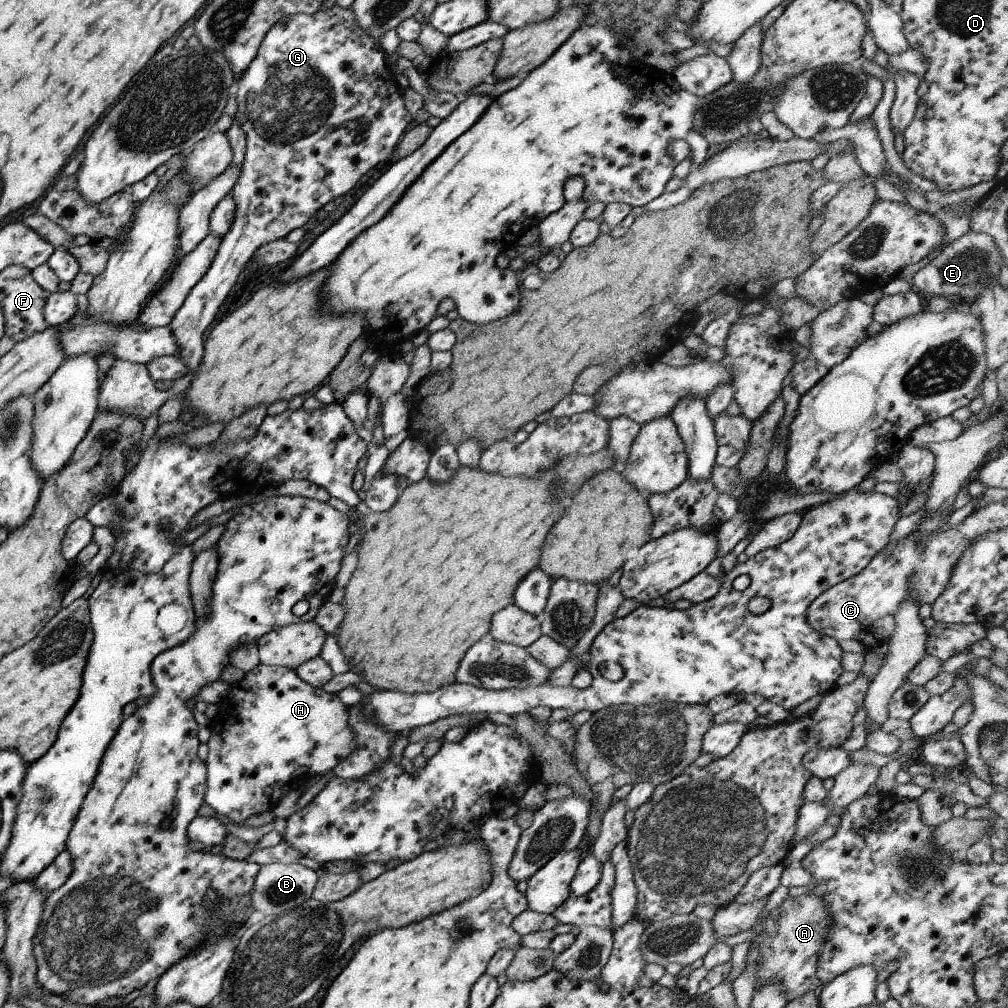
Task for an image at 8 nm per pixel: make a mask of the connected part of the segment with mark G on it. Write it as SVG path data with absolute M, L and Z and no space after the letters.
M335 4L332 8L326 10L320 10L314 14L308 15L306 13L294 14L294 16L284 16L282 20L278 20L276 24L269 28L267 35L262 39L260 48L258 48L258 54L256 58L248 64L246 72L235 80L233 92L236 95L236 102L238 104L237 112L234 118L236 118L236 124L240 124L244 129L246 135L246 154L244 160L241 162L242 168L240 168L240 178L236 180L234 188L232 188L232 200L236 203L236 212L234 220L232 221L232 228L228 230L228 234L224 236L216 252L216 256L212 261L208 272L196 283L196 286L190 290L186 300L183 302L180 310L174 315L169 327L174 334L174 340L180 348L180 352L176 352L176 356L184 362L184 366L188 368L186 374L196 372L201 364L201 360L204 354L204 332L208 330L208 326L216 318L216 314L220 306L226 300L228 292L234 288L234 284L242 278L245 273L248 262L251 262L255 250L258 250L260 246L274 242L275 240L287 237L294 228L300 228L312 218L312 216L322 215L322 208L328 202L345 196L347 192L350 192L358 184L358 180L368 172L372 170L374 166L377 166L380 162L388 159L393 150L397 148L400 136L404 134L406 126L412 122L414 116L410 115L410 112L404 107L404 100L402 99L403 90L399 86L395 73L387 62L387 53L382 48L379 42L376 42L372 36L368 36L368 32L364 32L358 22L356 22L356 14L352 8L340 8L338 4Z

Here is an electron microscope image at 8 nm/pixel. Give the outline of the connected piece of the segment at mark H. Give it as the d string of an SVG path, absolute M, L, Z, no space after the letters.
M260 663L228 688L220 710L211 718L206 764L205 802L232 822L246 822L252 814L270 812L292 790L299 791L309 779L330 772L348 758L356 742L348 724L348 708L338 695L328 694L304 682L295 669Z

